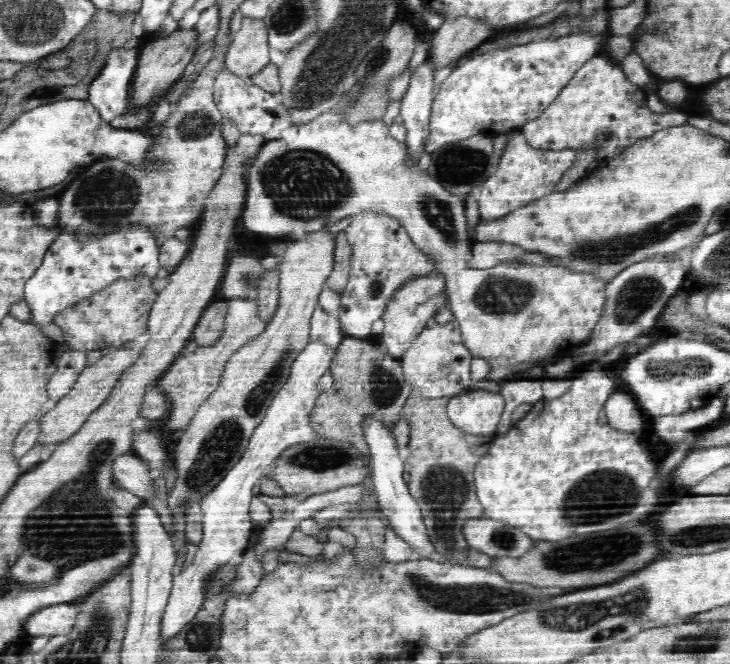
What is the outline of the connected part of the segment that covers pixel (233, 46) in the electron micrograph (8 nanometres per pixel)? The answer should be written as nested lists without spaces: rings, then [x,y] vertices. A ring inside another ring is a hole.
[[[244,17],[241,21],[241,28],[233,34],[232,40],[225,52],[225,68],[232,74],[240,77],[250,77],[258,74],[267,64],[269,59],[269,42],[267,41],[267,28],[262,17]]]

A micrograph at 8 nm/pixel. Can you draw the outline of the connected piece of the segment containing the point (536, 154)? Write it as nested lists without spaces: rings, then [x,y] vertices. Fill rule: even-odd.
[[[522,131],[509,133],[496,172],[485,180],[480,198],[477,200],[480,218],[486,221],[498,220],[554,193],[556,184],[562,180],[564,172],[574,164],[576,154],[577,152],[571,148],[556,151],[532,148],[525,142]]]

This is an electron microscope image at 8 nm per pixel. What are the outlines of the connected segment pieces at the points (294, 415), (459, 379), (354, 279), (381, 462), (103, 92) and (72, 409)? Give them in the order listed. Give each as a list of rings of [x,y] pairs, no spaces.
[[[311,340],[306,344],[306,348],[303,348],[291,366],[287,383],[274,396],[264,420],[254,428],[238,464],[228,470],[224,479],[200,502],[203,512],[203,537],[197,544],[198,552],[192,564],[173,577],[170,598],[161,620],[161,646],[164,646],[164,642],[170,637],[176,636],[196,616],[197,610],[205,599],[205,580],[216,568],[228,564],[235,553],[246,550],[250,535],[257,530],[252,527],[252,519],[250,519],[250,500],[252,500],[254,484],[270,472],[273,461],[288,446],[321,438],[309,423],[309,416],[315,406],[316,398],[320,396],[320,390],[316,387],[317,381],[329,369],[334,353],[337,353],[337,346],[330,348],[322,341]]]
[[[454,320],[448,323],[431,323],[412,342],[408,352],[400,357],[400,362],[408,383],[418,388],[423,397],[435,399],[442,396],[453,397],[470,389],[472,359],[470,351],[463,345],[460,326]]]
[[[364,212],[352,217],[352,223],[344,231],[348,243],[352,245],[351,272],[344,292],[340,293],[339,321],[341,328],[349,337],[365,339],[372,334],[375,324],[381,323],[381,316],[384,314],[385,304],[393,292],[412,274],[432,272],[434,261],[430,261],[426,255],[418,251],[417,246],[408,237],[408,232],[398,220],[392,216]]]
[[[368,418],[362,424],[364,437],[370,445],[370,468],[373,472],[373,485],[377,503],[380,505],[381,514],[385,521],[390,523],[392,530],[408,542],[412,549],[420,553],[421,558],[434,558],[437,550],[430,542],[419,504],[411,496],[408,484],[404,482],[403,474],[406,472],[406,464],[400,458],[396,439],[390,428],[384,426],[380,419]]]
[[[137,47],[117,48],[107,56],[101,73],[89,84],[88,100],[106,123],[129,110],[129,94],[140,56]]]
[[[131,343],[125,347],[113,348],[93,365],[87,365],[79,374],[74,388],[66,396],[61,397],[55,405],[51,405],[41,413],[40,433],[37,434],[36,442],[44,445],[58,444],[71,437],[77,429],[82,428],[88,416],[104,404],[112,388],[116,386],[118,378],[129,365],[136,362],[138,356],[140,356],[138,343]]]

